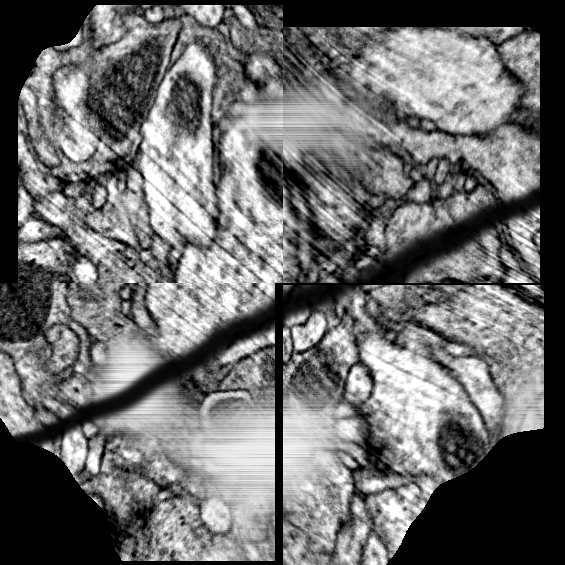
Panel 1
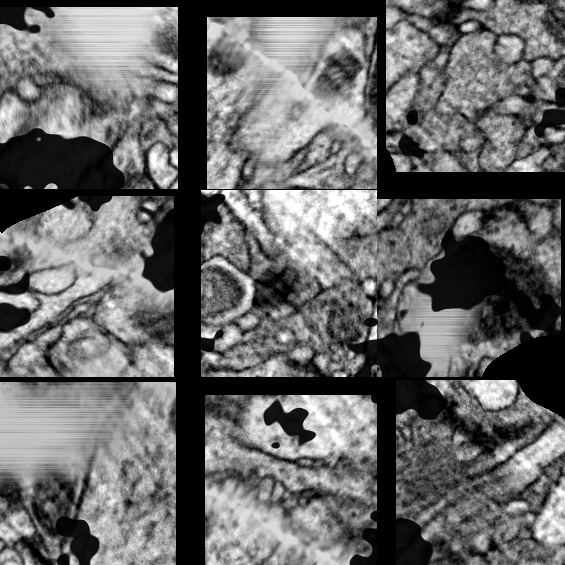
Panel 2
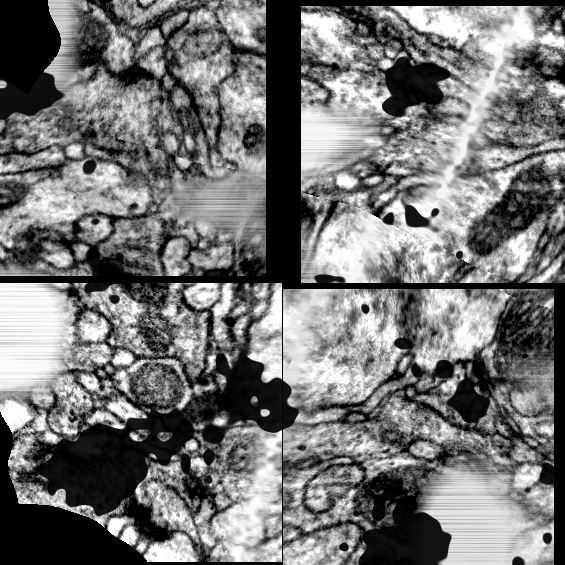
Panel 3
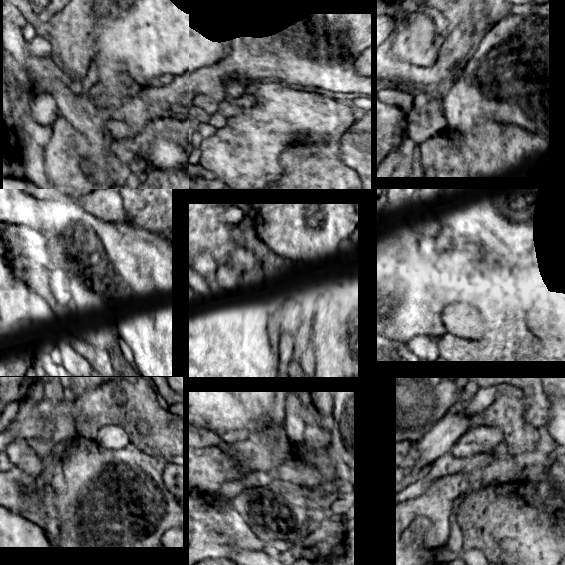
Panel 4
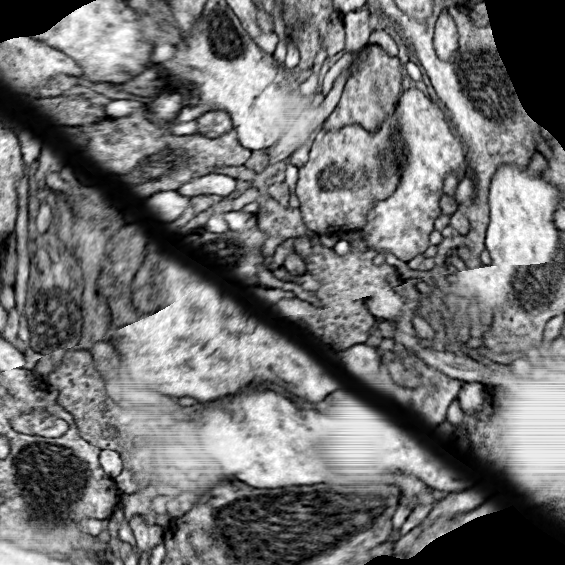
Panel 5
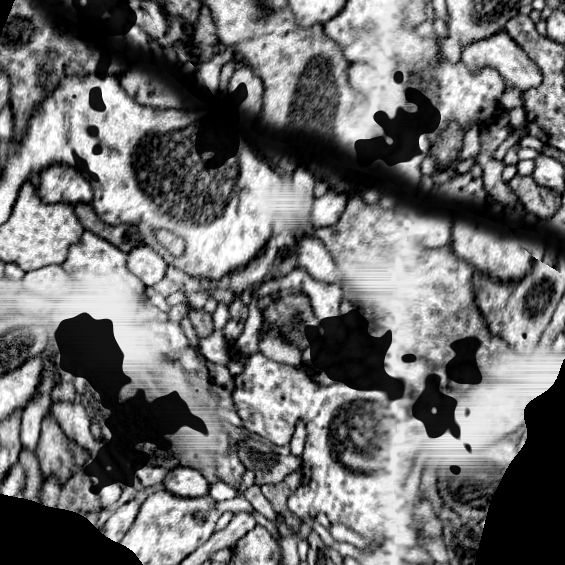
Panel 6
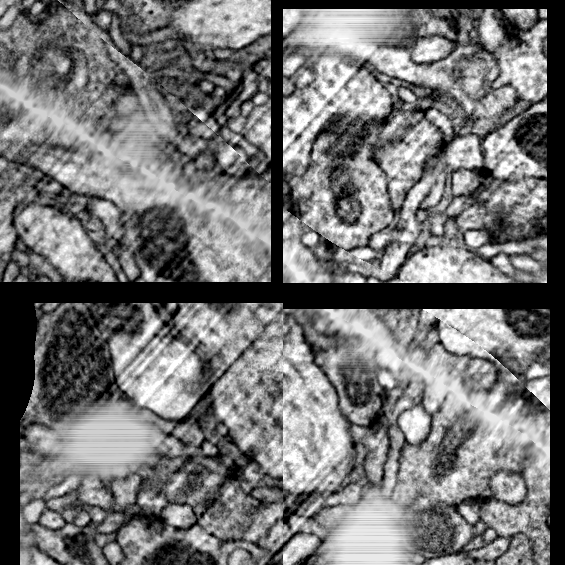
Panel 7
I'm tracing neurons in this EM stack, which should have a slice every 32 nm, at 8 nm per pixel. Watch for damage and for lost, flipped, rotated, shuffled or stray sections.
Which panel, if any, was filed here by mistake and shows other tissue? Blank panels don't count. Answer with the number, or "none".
6

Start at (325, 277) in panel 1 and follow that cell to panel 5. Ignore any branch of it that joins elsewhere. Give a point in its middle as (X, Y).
(302, 248)

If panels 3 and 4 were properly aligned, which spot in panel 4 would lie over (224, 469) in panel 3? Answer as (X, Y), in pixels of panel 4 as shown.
(300, 533)

